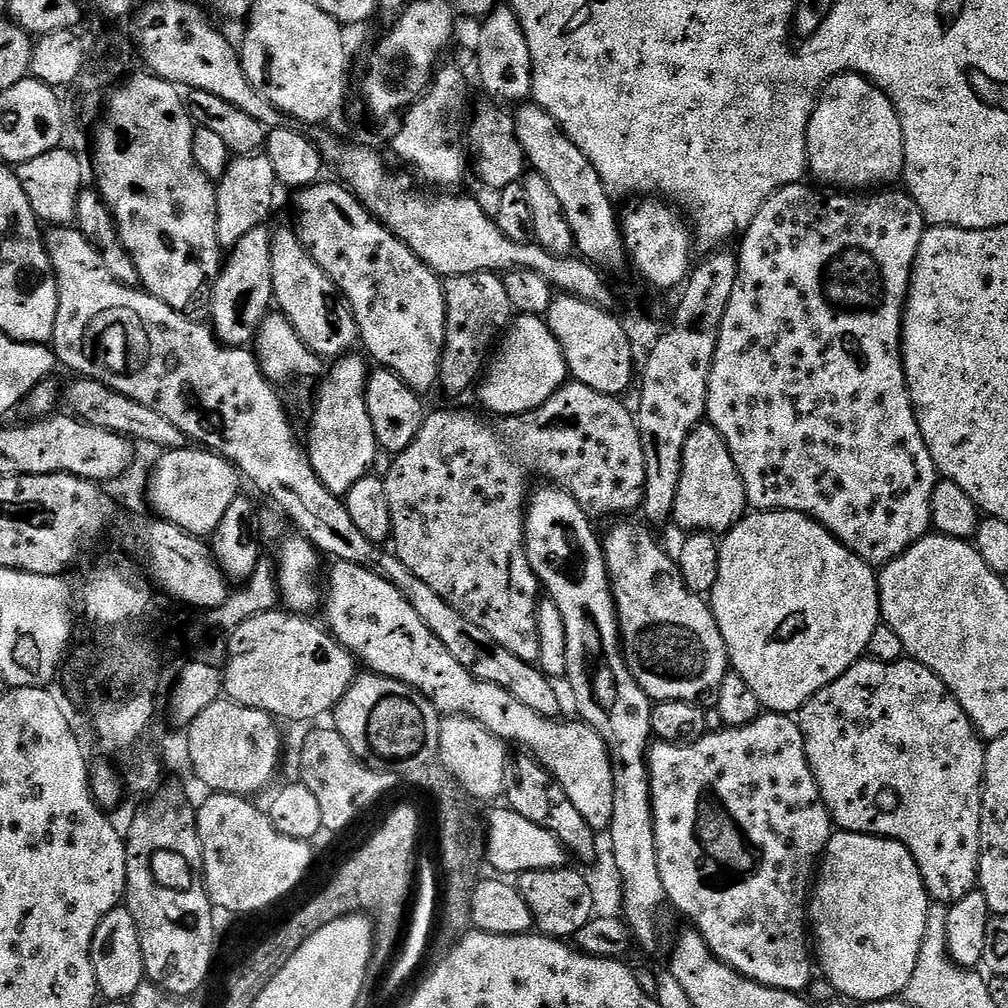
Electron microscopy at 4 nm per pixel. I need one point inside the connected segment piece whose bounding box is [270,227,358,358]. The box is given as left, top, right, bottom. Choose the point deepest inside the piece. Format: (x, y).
(309, 299)

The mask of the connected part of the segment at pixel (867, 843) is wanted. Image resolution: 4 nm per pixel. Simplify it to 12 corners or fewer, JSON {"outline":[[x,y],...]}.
{"outline":[[833,831],[810,892],[823,979],[891,1000],[930,897],[896,840]]}

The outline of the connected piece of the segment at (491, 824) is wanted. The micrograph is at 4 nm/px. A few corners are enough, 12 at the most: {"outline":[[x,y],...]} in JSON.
{"outline":[[513,808],[488,816],[487,863],[508,878],[563,868],[564,844]]}

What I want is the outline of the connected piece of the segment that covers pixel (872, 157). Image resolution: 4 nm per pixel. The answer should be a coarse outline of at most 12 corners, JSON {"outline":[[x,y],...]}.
{"outline":[[857,72],[824,86],[807,171],[832,190],[904,174],[887,94]]}

